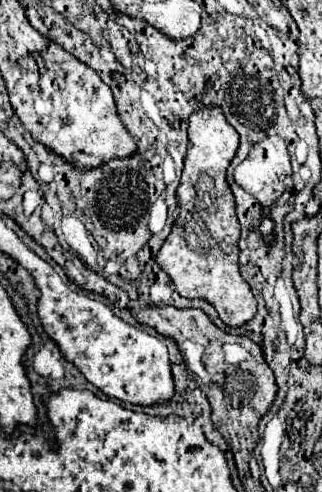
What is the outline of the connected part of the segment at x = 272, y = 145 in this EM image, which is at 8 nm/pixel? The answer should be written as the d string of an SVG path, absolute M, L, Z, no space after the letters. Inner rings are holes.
M267 136L259 144L255 144L255 148L251 148L247 160L243 160L235 168L233 178L245 192L255 196L261 206L271 206L275 202L275 198L279 198L289 186L293 186L291 162L289 162L289 154L287 154L283 138L281 136Z

